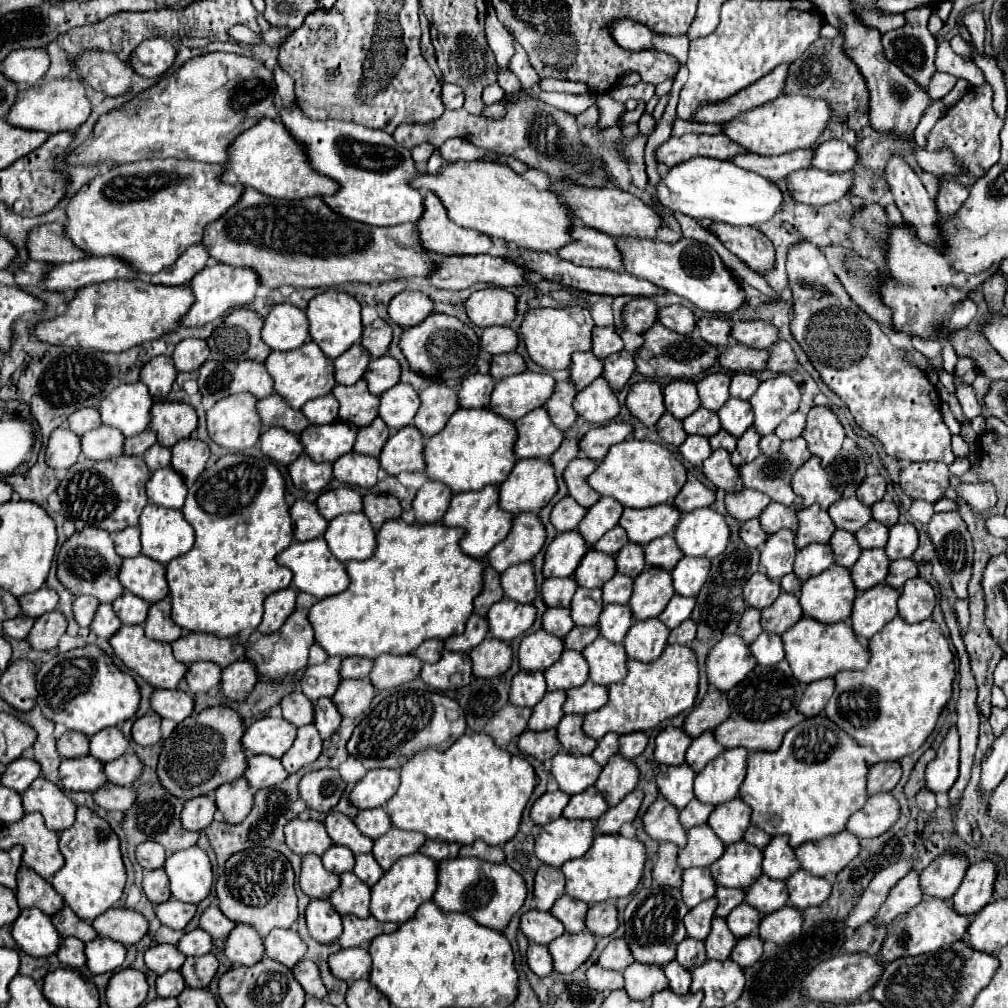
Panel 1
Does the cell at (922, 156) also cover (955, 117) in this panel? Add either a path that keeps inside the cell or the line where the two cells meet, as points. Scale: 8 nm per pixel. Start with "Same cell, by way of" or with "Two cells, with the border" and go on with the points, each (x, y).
Two cells, with the border (926, 148), (930, 152), (948, 150), (954, 158), (958, 159), (960, 166), (963, 167), (963, 172)

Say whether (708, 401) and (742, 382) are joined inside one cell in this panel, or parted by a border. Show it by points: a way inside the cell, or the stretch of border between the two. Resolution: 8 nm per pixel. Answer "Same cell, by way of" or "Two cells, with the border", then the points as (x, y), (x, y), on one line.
Two cells, with the border (730, 374), (730, 398)

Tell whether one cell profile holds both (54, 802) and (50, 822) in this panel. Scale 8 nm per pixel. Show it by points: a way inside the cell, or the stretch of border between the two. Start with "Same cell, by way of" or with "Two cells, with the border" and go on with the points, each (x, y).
Same cell, by way of (48, 812)

